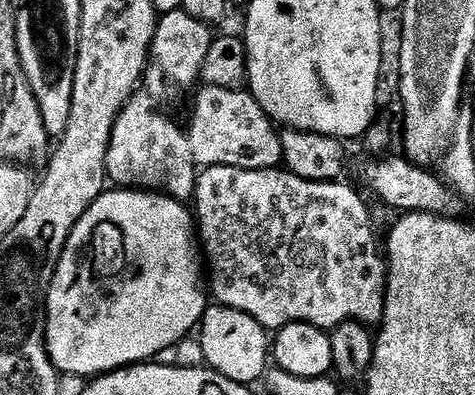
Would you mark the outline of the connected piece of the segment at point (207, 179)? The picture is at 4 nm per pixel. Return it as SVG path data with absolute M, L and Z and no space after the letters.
M212 165L204 168L198 174L195 182L193 198L193 213L197 218L197 237L201 242L201 253L205 265L211 268L209 273L209 293L218 304L241 311L257 323L261 323L268 331L278 331L295 321L303 321L306 325L316 325L319 329L328 331L336 325L344 325L346 321L358 321L360 325L375 327L382 322L383 304L387 298L387 265L381 252L381 241L375 238L371 227L371 219L367 215L367 207L362 199L344 183L333 181L306 181L284 171L282 168L273 169L238 169L224 165Z

